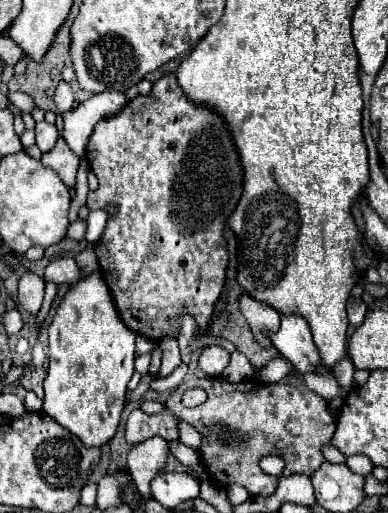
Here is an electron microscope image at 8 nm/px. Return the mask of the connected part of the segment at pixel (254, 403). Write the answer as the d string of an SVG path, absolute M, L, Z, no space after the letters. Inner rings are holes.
M290 372L288 376L284 376L280 382L276 384L256 384L252 380L244 380L240 384L230 384L226 382L222 376L208 376L208 378L192 378L188 382L182 382L180 386L176 386L176 392L170 394L170 398L166 400L166 408L172 410L176 416L180 416L184 422L192 424L196 430L200 430L204 434L204 442L200 448L202 454L202 462L210 474L210 478L214 482L218 482L220 486L230 486L238 480L236 472L240 468L240 484L252 494L252 496L272 496L274 490L278 488L276 482L278 478L268 476L262 472L260 468L260 458L266 454L282 454L286 460L286 468L282 472L282 476L292 476L292 474L304 474L304 476L312 476L316 472L316 468L320 468L320 464L324 462L322 456L322 446L330 442L334 430L336 430L336 418L330 414L328 410L328 400L324 400L322 396L314 394L304 380L296 374ZM188 388L202 388L208 392L208 400L198 406L198 408L186 408L182 406L180 398Z

